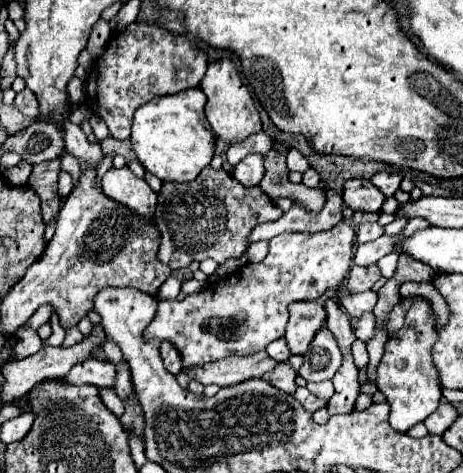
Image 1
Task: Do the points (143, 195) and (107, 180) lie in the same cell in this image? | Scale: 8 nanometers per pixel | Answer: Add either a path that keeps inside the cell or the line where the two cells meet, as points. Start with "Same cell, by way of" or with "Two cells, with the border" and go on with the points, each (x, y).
Same cell, by way of (126, 187)

